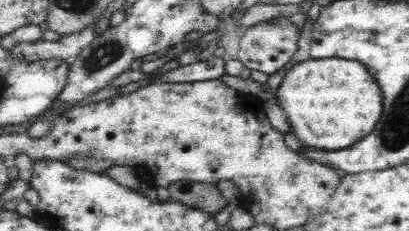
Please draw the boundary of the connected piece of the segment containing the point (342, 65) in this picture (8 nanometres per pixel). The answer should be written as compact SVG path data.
M302 59L284 75L276 96L280 107L286 112L290 131L306 148L337 151L353 147L362 137L374 131L382 115L382 91L376 79L366 71L362 63L348 59Z

